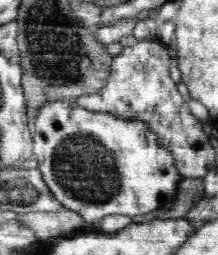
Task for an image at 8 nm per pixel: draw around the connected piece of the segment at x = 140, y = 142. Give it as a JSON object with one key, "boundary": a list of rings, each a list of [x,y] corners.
{"boundary":[[[46,99],[38,107],[38,113],[36,113],[35,119],[33,119],[31,132],[33,135],[33,151],[39,160],[38,168],[42,172],[44,181],[50,186],[56,199],[60,200],[68,209],[81,211],[81,214],[89,223],[99,223],[107,215],[131,215],[132,217],[134,215],[142,215],[160,208],[168,201],[175,200],[175,190],[181,177],[174,169],[174,160],[170,158],[171,153],[164,150],[162,146],[158,146],[158,141],[155,141],[152,131],[146,129],[146,126],[140,124],[140,122],[120,119],[112,114],[90,111],[77,103],[76,99]]]}

